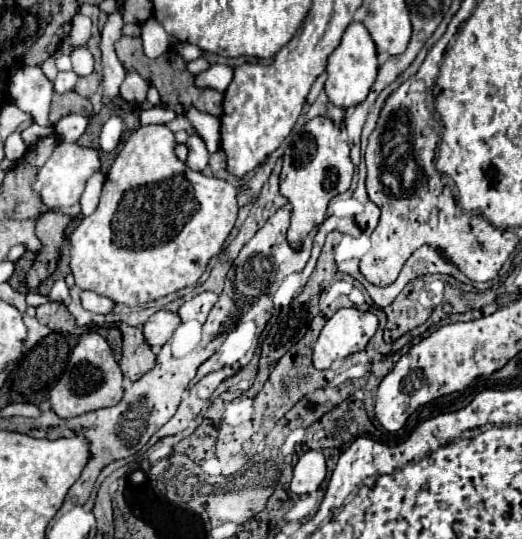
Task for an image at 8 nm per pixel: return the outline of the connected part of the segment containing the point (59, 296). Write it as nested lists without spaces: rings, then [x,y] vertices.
[[[64,279],[56,281],[49,293],[50,301],[55,302],[63,302],[68,296],[69,288]]]

